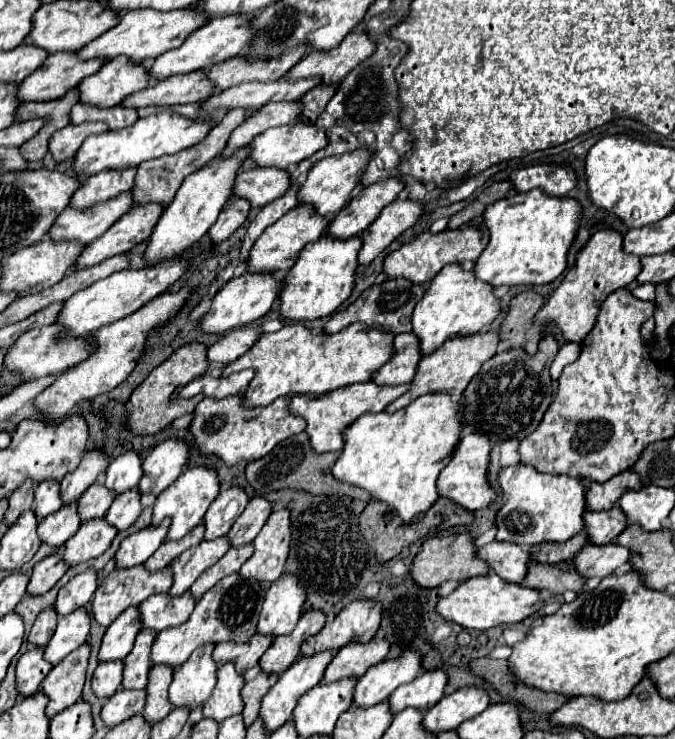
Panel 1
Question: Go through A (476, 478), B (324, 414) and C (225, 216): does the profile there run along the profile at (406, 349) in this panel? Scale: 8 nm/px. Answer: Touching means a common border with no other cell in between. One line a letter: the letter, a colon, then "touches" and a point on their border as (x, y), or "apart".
A: apart
B: touches (388, 385)
C: apart

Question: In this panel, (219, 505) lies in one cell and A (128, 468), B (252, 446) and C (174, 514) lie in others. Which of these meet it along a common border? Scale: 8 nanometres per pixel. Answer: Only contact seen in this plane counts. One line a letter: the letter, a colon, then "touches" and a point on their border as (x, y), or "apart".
A: apart
B: apart
C: touches (210, 504)

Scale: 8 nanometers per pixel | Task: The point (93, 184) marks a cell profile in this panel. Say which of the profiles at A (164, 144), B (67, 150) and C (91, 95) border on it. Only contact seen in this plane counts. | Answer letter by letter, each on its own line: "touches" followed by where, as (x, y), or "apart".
A: touches (111, 169)
B: apart
C: apart

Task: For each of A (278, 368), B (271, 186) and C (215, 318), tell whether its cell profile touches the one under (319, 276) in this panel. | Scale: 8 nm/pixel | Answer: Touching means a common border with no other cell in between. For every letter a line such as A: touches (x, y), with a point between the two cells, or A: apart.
A: touches (294, 321)
B: apart
C: touches (278, 291)

